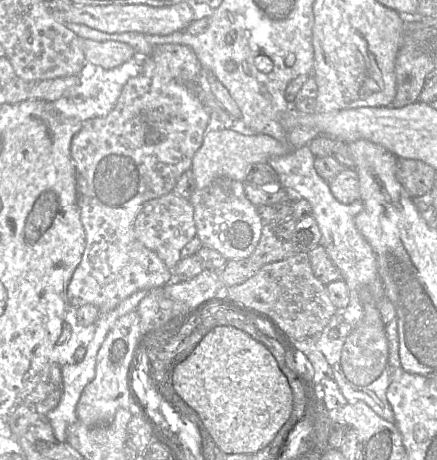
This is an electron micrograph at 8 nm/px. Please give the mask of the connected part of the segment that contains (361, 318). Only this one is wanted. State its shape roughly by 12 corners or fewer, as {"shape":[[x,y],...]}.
{"shape":[[308,146],[270,159],[306,199],[349,304],[315,337],[348,403],[394,423],[397,316],[376,256]]}

